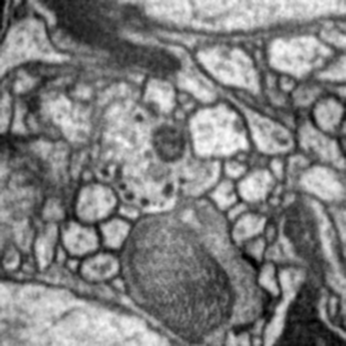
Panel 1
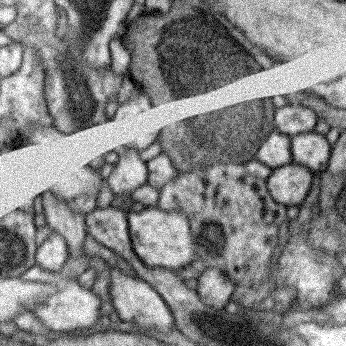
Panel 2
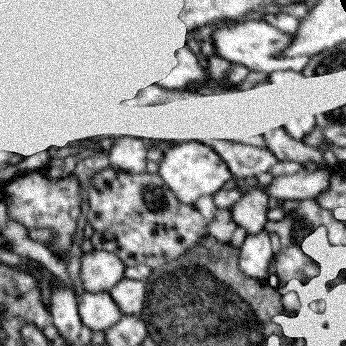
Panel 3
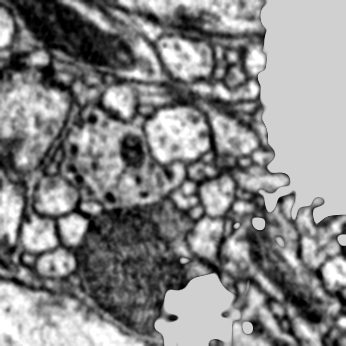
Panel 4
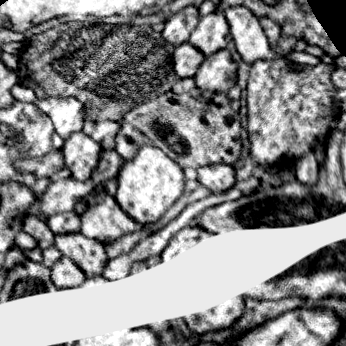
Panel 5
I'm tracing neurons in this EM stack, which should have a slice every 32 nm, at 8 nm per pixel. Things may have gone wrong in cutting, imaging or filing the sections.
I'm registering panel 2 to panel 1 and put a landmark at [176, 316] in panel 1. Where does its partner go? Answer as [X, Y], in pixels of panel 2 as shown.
[216, 37]

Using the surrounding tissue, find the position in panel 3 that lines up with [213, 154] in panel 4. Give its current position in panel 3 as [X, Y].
[233, 179]

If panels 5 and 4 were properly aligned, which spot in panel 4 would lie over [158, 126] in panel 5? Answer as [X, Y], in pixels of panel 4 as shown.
[137, 177]

